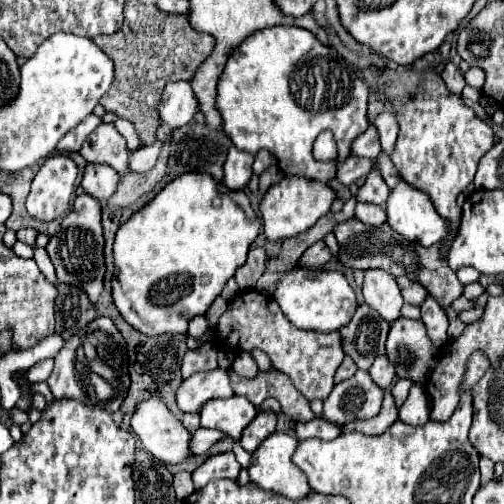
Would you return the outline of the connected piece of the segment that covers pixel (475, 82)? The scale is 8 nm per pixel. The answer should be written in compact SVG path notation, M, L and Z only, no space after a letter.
M473 66L473 68L469 68L469 72L465 74L465 80L467 80L469 86L481 90L481 88L483 88L483 82L485 82L485 72L483 72L481 68L475 68L475 66Z

